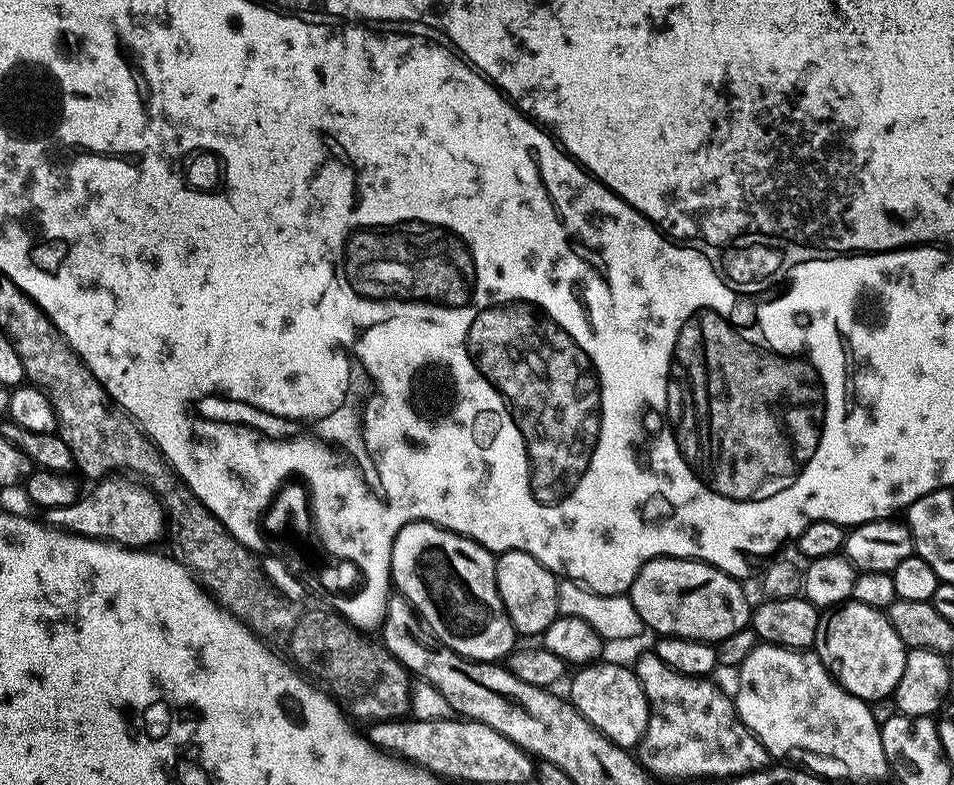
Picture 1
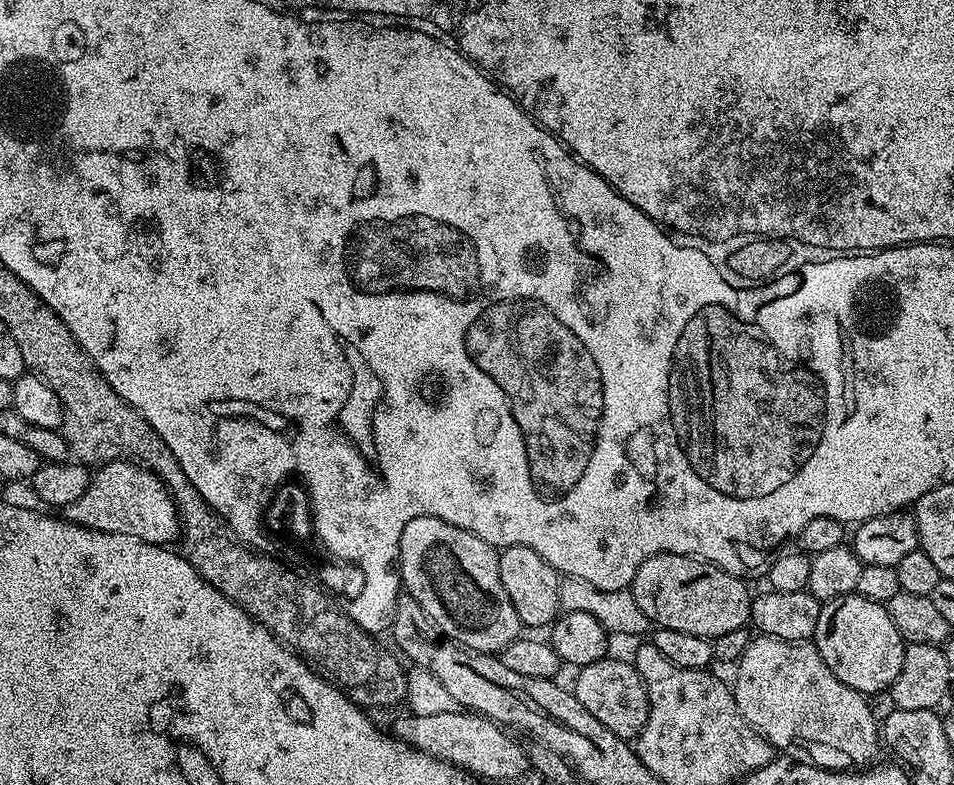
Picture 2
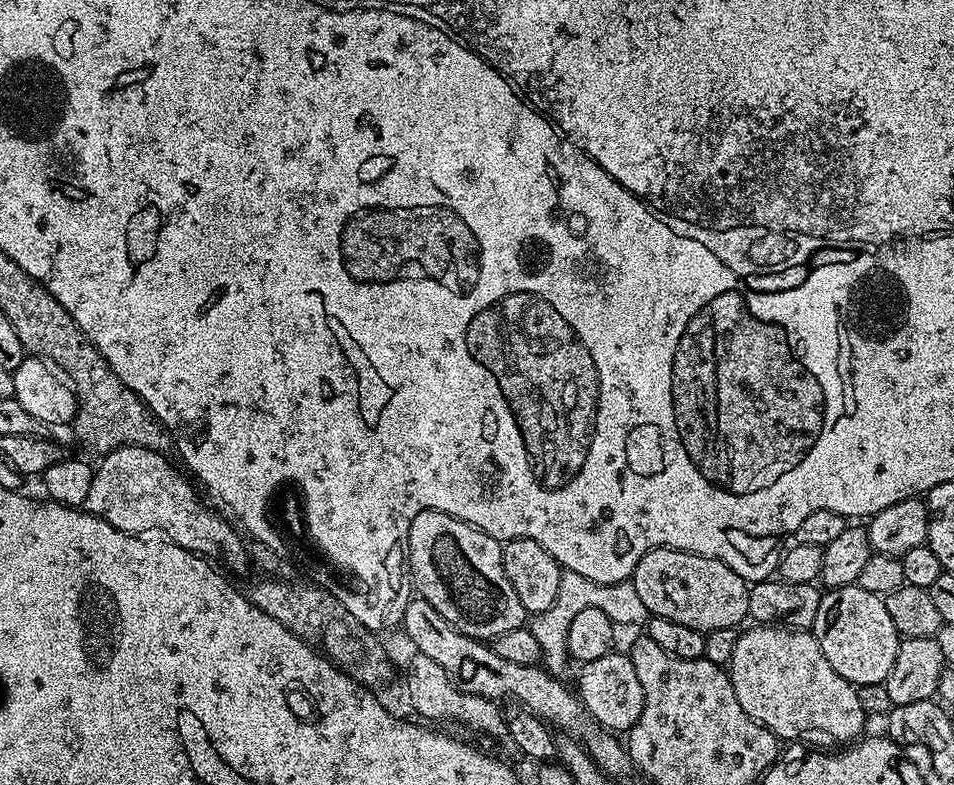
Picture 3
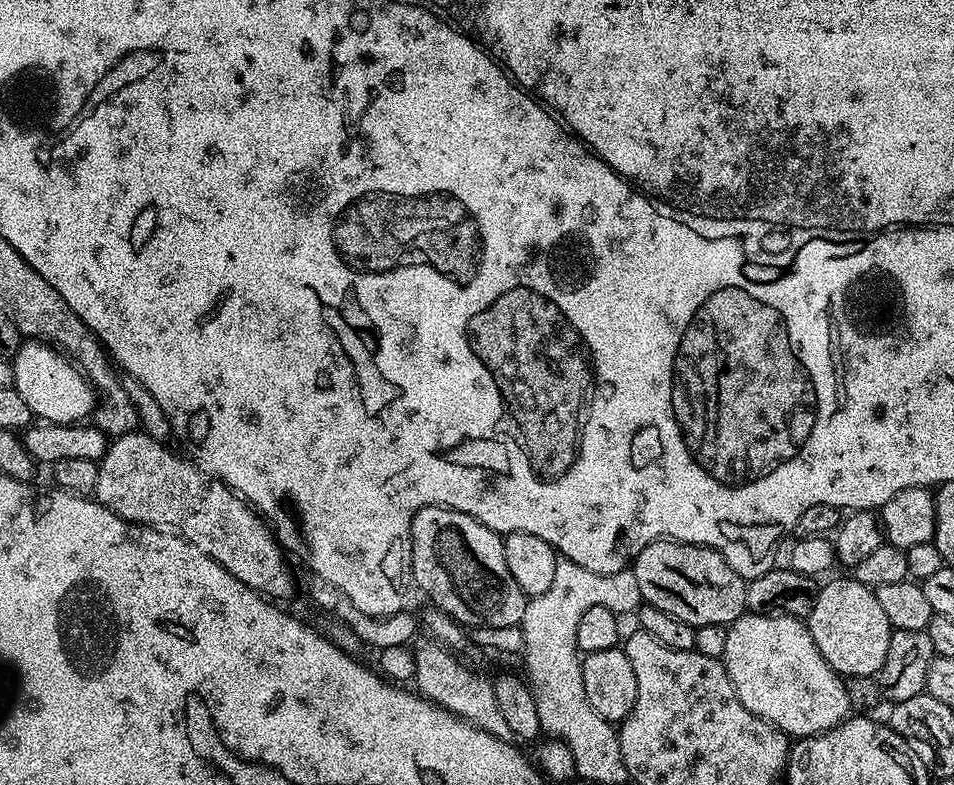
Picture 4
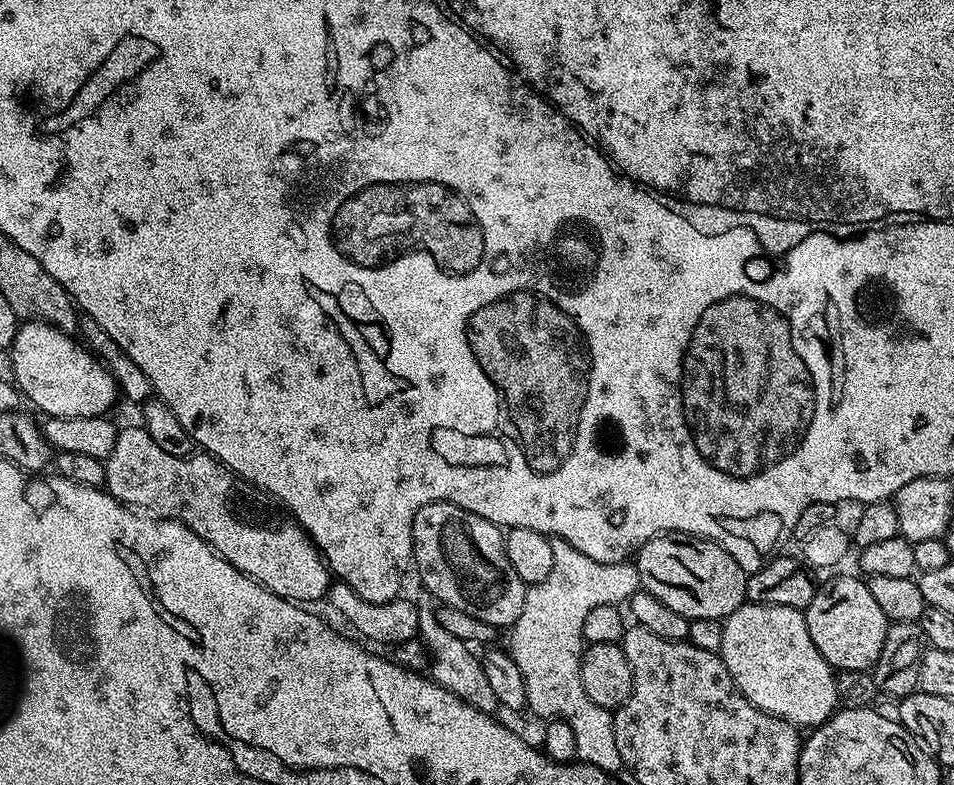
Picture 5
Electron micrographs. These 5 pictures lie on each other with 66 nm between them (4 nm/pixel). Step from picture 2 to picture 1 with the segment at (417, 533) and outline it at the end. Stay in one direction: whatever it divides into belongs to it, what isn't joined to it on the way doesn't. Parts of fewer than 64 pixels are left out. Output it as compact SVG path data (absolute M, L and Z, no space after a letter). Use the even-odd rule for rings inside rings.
M425 520L402 526L392 540L392 582L395 591L411 602L433 637L467 660L500 662L517 647L516 631L498 594L496 556L478 542Z

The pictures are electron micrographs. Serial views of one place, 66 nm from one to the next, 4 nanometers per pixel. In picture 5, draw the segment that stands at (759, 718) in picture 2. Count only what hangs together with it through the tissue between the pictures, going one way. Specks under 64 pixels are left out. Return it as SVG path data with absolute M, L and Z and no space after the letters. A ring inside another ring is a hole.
M745 602L722 623L724 629L719 654L724 659L730 678L736 684L736 690L755 708L762 710L767 716L777 716L778 719L788 720L797 726L825 724L832 713L837 711L836 672L826 662L826 658L822 658L818 646L814 646L814 638L810 638L810 630L801 609Z

